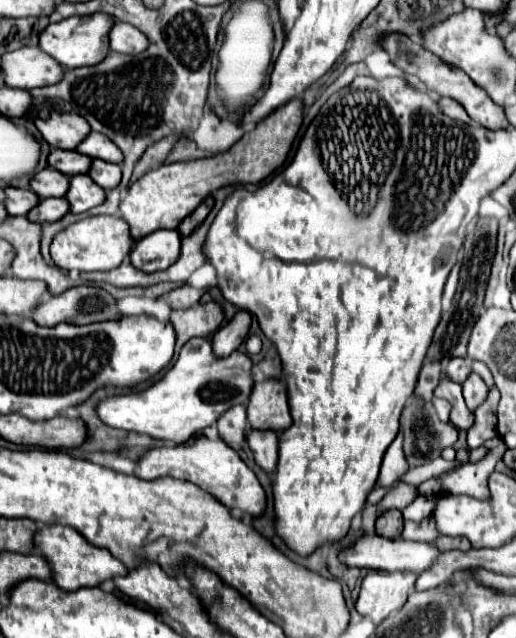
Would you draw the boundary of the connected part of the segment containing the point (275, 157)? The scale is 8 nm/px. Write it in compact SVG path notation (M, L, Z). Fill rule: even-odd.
M293 99L285 103L281 109L275 109L269 117L265 117L265 121L257 123L253 131L245 133L231 149L223 153L195 161L169 163L147 171L141 179L131 183L119 205L123 219L129 223L131 237L137 241L139 237L145 237L157 229L177 229L177 225L211 191L225 187L229 183L259 183L261 179L271 175L277 167L285 163L291 145L301 129L303 115L305 115L303 101Z

